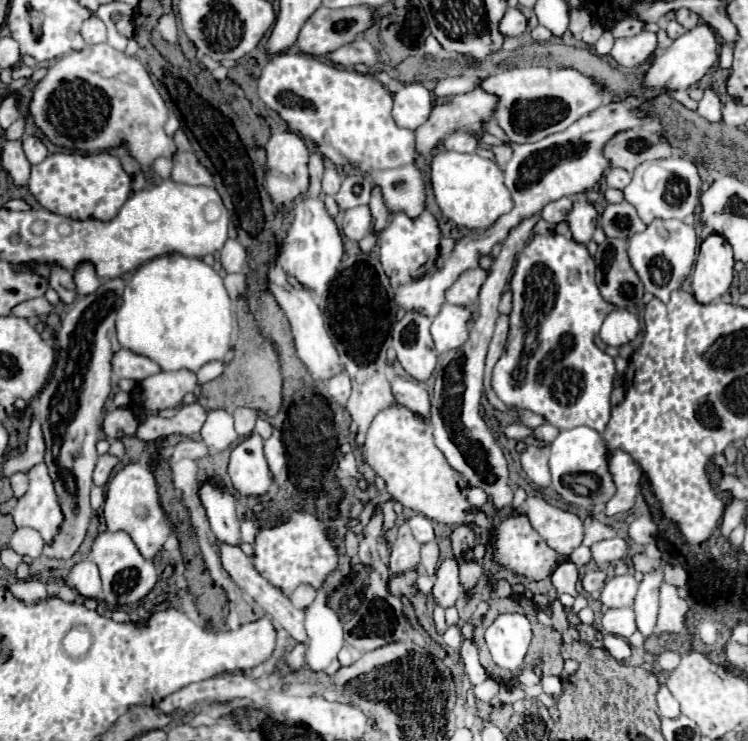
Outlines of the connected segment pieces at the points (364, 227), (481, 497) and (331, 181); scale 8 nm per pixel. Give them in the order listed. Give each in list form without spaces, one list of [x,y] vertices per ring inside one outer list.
[[[368,206],[350,208],[350,210],[346,210],[344,222],[342,222],[342,234],[350,240],[360,242],[368,234],[370,222],[372,222],[372,214],[370,214]]]
[[[474,487],[470,488],[467,499],[472,506],[475,506],[475,508],[480,508],[480,506],[487,502],[488,496],[481,488]]]
[[[326,168],[324,170],[324,176],[322,176],[324,194],[334,196],[338,192],[338,188],[340,188],[340,182],[342,182],[342,176],[338,174],[338,170],[334,170],[334,168]]]

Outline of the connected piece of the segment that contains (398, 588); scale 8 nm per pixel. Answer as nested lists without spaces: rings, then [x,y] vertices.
[[[406,572],[402,576],[396,576],[390,582],[390,592],[394,592],[394,596],[412,596],[416,592],[416,572]]]

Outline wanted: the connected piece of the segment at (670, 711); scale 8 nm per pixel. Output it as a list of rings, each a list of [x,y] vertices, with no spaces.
[[[662,686],[656,694],[656,702],[658,702],[658,710],[660,710],[660,716],[666,716],[666,718],[674,718],[680,714],[680,708],[678,708],[678,702],[674,700],[674,696],[670,696],[670,690],[666,686]]]

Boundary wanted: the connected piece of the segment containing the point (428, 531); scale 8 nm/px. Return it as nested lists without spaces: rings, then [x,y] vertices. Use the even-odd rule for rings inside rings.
[[[420,514],[412,516],[412,518],[408,520],[408,526],[410,526],[410,530],[412,530],[412,536],[414,536],[420,544],[426,544],[426,542],[432,542],[432,540],[434,540],[434,526],[432,526],[432,522],[430,522],[426,516],[420,516]]]

